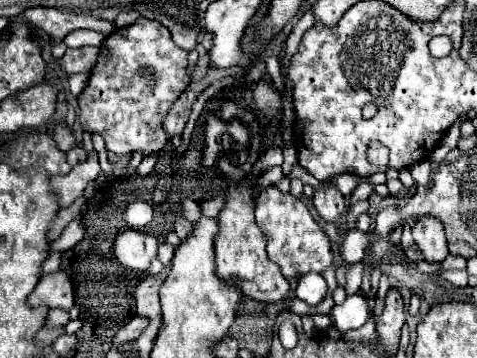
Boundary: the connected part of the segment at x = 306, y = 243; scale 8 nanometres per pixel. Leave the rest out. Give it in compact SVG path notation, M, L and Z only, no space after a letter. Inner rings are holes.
M267 186L259 192L255 208L257 226L267 238L267 254L281 268L281 274L289 280L307 272L323 272L331 266L331 244L321 226L313 220L309 208L293 194L283 194L277 186Z

